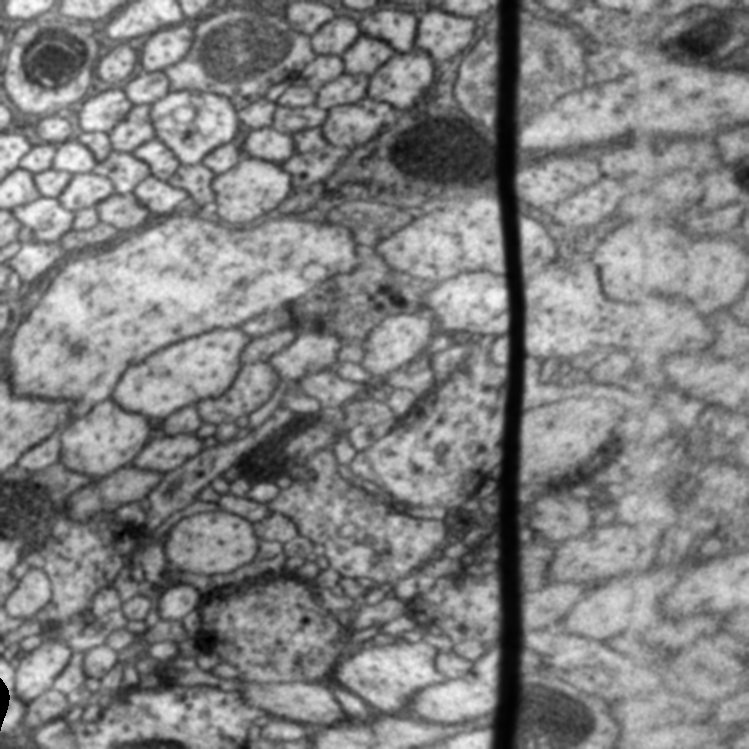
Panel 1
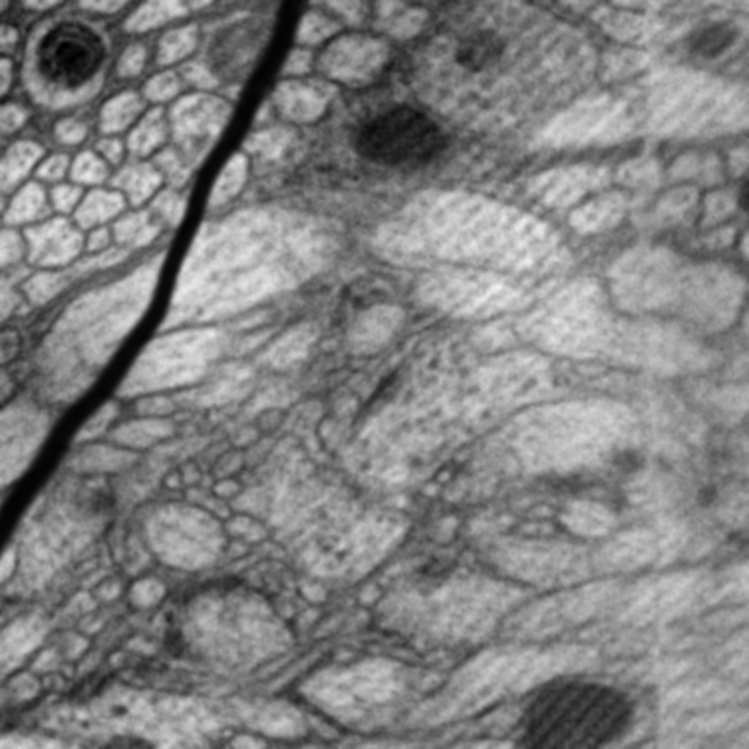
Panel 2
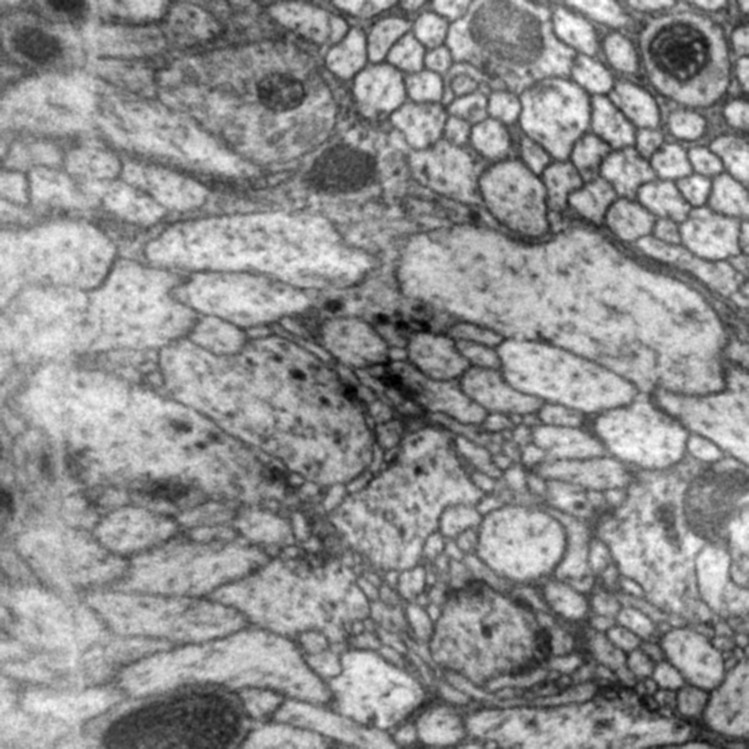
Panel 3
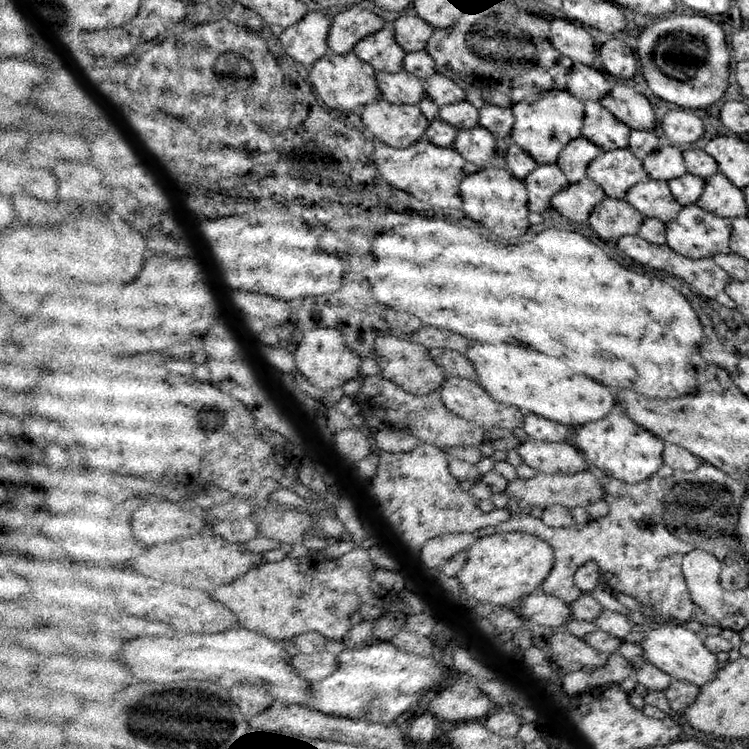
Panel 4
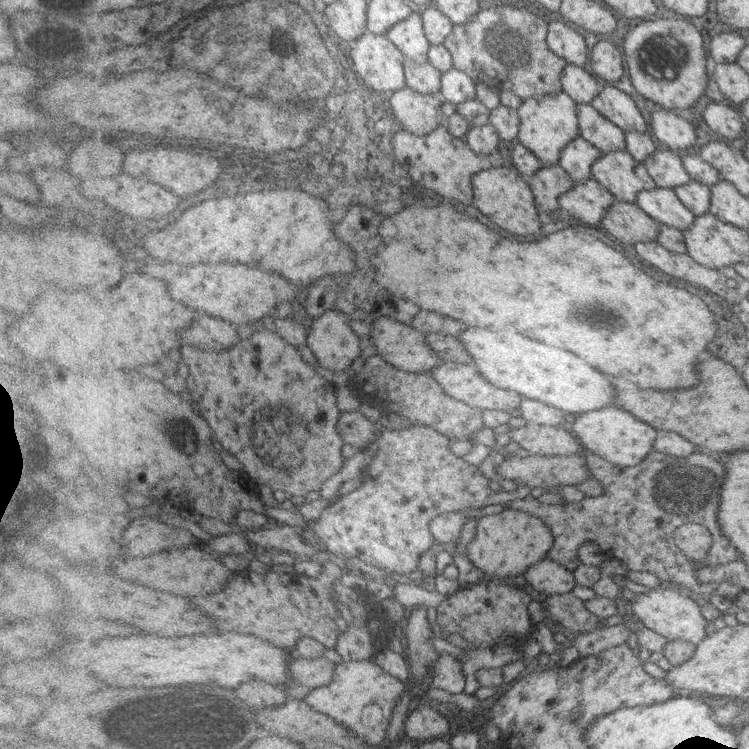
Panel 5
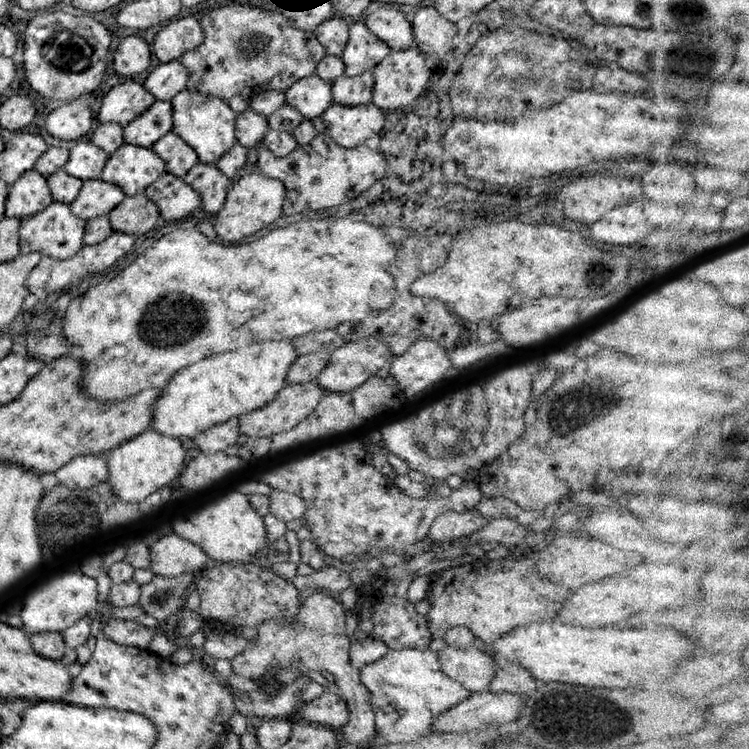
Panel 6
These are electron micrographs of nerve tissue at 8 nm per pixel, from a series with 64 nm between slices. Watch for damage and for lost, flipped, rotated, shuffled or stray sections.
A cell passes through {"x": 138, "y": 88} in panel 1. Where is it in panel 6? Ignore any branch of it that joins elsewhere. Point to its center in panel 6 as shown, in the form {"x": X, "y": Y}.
{"x": 165, "y": 80}

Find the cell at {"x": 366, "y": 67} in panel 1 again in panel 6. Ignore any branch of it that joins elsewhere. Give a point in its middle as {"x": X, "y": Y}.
{"x": 362, "y": 53}

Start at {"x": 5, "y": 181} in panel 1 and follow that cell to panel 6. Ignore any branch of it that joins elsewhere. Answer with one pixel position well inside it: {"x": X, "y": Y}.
{"x": 30, "y": 194}

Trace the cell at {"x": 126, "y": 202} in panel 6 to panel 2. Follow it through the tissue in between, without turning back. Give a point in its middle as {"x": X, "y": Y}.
{"x": 138, "y": 229}

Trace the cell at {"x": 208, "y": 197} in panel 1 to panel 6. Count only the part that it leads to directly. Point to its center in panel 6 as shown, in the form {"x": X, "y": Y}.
{"x": 204, "y": 180}

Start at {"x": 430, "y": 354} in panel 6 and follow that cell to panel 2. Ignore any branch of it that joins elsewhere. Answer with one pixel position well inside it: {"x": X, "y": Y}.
{"x": 378, "y": 327}

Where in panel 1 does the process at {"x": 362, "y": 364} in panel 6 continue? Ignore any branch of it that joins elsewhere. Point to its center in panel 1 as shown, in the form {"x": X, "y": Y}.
{"x": 310, "y": 353}

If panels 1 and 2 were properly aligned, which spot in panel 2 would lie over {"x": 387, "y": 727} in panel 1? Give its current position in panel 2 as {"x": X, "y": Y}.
{"x": 345, "y": 744}

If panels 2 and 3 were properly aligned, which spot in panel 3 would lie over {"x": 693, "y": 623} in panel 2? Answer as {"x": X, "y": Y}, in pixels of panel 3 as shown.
{"x": 40, "y": 656}

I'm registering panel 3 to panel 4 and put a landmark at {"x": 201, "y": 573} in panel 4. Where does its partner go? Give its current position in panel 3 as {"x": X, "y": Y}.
{"x": 182, "y": 580}

